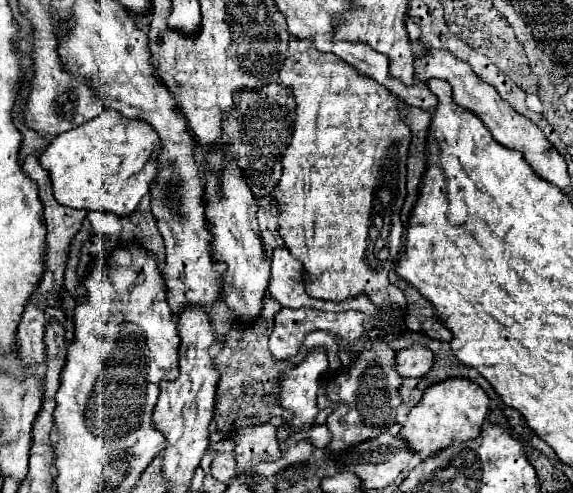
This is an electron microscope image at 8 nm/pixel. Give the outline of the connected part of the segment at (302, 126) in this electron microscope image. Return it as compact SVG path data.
M290 40L290 56L284 60L284 66L280 70L280 84L292 88L294 98L296 98L296 118L294 118L294 134L292 140L286 148L286 152L282 154L282 178L274 190L274 198L278 204L278 232L282 236L282 240L286 242L288 250L302 262L304 268L304 280L306 280L306 292L318 300L332 300L332 302L344 302L356 296L366 296L370 298L370 302L374 302L378 306L378 316L376 318L384 318L384 322L388 322L394 328L400 328L402 332L406 332L406 324L404 324L404 316L406 316L406 298L402 292L398 292L398 288L394 288L388 282L388 272L394 268L394 260L400 252L402 246L402 220L400 220L400 212L406 200L406 158L408 158L408 146L410 146L410 128L406 126L406 122L400 118L400 110L404 110L406 106L400 104L398 98L394 98L394 94L386 92L386 88L382 88L378 82L362 76L354 66L338 60L336 56L326 56L322 52L318 52L314 46L310 46L308 42L302 40Z

